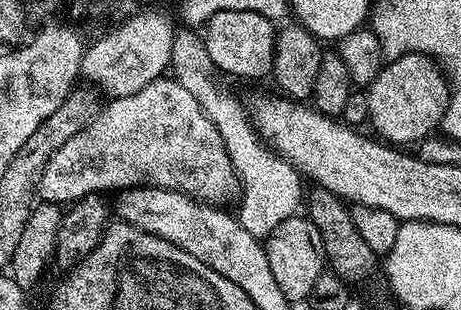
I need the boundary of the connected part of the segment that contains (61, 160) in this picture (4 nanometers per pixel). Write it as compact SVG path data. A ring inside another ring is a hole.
M176 78L153 80L144 86L144 90L136 90L136 94L115 96L103 103L96 118L88 122L88 126L84 126L76 138L64 142L64 146L52 154L44 166L42 177L38 179L37 195L47 204L66 206L84 196L107 194L113 188L129 190L137 186L171 188L183 192L185 196L219 206L229 205L229 200L233 201L239 195L239 174L229 158L224 138L209 121L200 104Z

